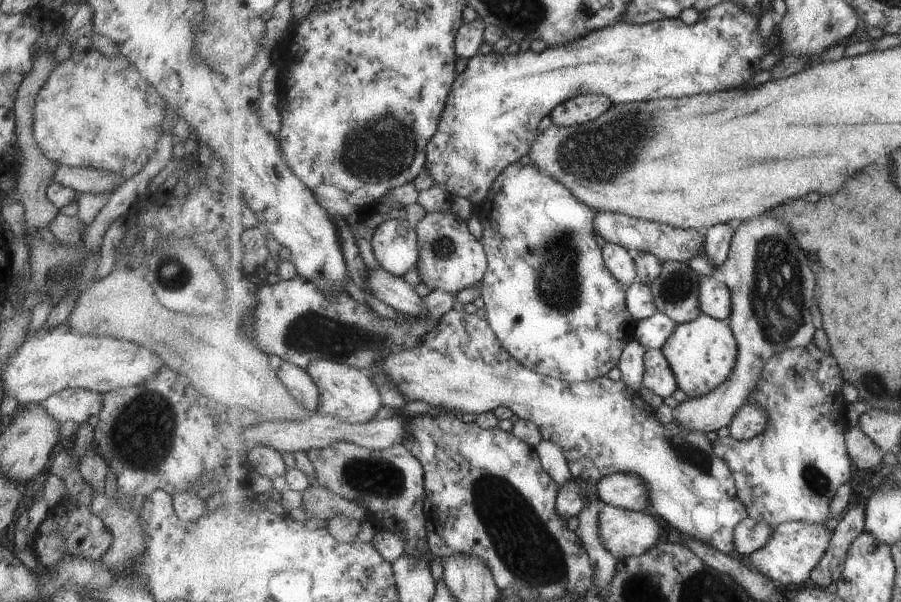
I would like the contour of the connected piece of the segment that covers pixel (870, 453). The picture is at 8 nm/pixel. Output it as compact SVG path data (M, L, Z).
M859 426L848 427L846 442L848 443L849 456L851 456L852 464L855 467L863 470L882 470L881 459L884 451Z

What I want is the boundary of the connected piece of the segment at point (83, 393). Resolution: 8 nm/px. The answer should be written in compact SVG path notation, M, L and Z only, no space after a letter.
M67 388L37 404L57 423L70 421L81 424L81 422L86 422L91 415L99 415L101 394L89 390Z

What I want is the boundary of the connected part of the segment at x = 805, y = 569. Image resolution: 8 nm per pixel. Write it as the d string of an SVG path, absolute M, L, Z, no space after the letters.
M803 521L785 522L773 527L771 540L760 550L755 550L749 556L749 560L754 566L755 572L761 572L764 578L769 578L780 586L806 585L811 583L813 568L818 567L821 558L825 557L833 534L833 527L827 524L809 524L809 522Z

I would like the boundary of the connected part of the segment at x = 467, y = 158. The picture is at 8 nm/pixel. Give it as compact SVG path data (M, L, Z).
M725 1L713 9L708 10L707 13L699 14L698 21L691 26L687 26L687 24L679 18L657 20L649 22L648 24L628 24L623 21L589 33L580 40L569 44L569 46L551 46L543 50L543 52L528 50L526 52L518 52L517 54L499 54L493 52L488 53L486 56L485 54L477 54L468 61L466 69L458 75L453 90L451 90L451 94L449 94L449 99L439 124L439 130L437 130L437 134L429 140L427 146L426 168L429 170L434 183L439 184L447 194L449 201L452 197L461 196L470 201L474 207L474 211L476 211L485 201L485 198L488 198L489 190L492 190L493 184L495 184L497 178L499 178L499 174L502 174L503 170L507 169L511 164L519 162L519 160L524 159L526 155L529 154L531 146L536 142L538 136L537 126L541 124L541 119L547 115L551 116L552 111L557 109L557 106L560 106L561 102L568 102L571 98L586 93L605 94L605 96L609 96L613 102L617 103L633 102L633 100L663 99L665 96L681 98L681 96L693 96L693 94L736 89L737 87L743 86L747 80L751 80L753 75L759 71L759 68L761 68L761 58L769 53L771 48L771 40L774 32L778 34L777 28L773 31L769 40L765 42L763 36L759 34L758 19L749 13L742 5L733 1Z

